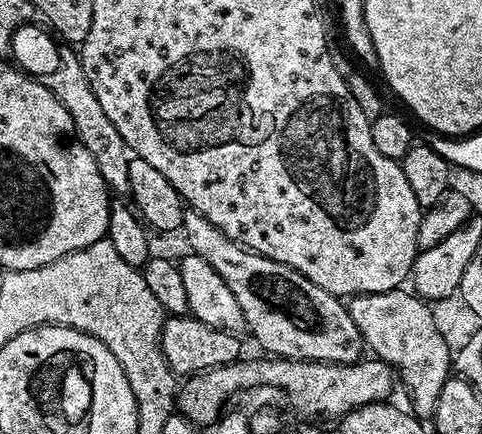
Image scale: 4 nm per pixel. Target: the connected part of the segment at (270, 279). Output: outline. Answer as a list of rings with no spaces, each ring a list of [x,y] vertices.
[[[187,210],[180,228],[186,234],[186,243],[193,254],[199,255],[220,277],[224,277],[224,285],[232,289],[232,297],[236,297],[236,305],[242,310],[242,321],[245,330],[254,334],[254,339],[263,347],[265,354],[279,359],[314,359],[318,363],[356,363],[364,355],[364,340],[360,329],[356,329],[356,321],[352,321],[347,304],[339,296],[320,289],[320,285],[312,285],[308,277],[296,273],[296,269],[288,269],[288,265],[280,265],[280,261],[272,261],[255,251],[249,251],[236,241],[229,239],[212,221],[208,221],[200,213]]]

